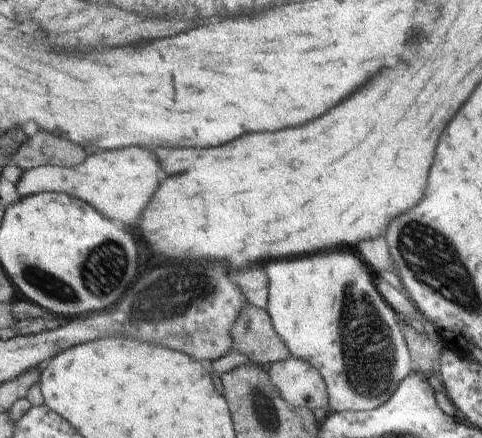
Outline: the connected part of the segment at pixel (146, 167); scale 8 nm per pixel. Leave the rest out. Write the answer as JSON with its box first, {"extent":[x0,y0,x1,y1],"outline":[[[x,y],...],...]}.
{"extent":[16,148,163,226],"outline":[[[120,148],[89,155],[83,164],[74,167],[41,165],[24,171],[16,182],[21,198],[39,193],[65,193],[77,197],[108,216],[111,220],[136,226],[148,207],[163,177],[160,160],[143,148]]]}

